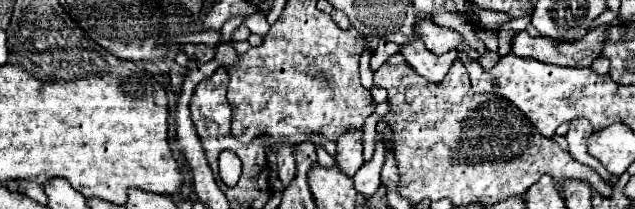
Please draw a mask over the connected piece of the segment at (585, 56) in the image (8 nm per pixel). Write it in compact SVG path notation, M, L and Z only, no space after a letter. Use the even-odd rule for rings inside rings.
M604 23L600 27L596 27L594 31L590 31L582 41L574 41L574 45L570 43L560 43L560 41L550 41L546 37L528 37L526 31L518 33L514 37L514 43L512 43L512 51L518 55L518 57L530 57L530 59L536 59L536 61L542 61L542 63L550 63L550 65L562 65L562 67L590 67L594 59L598 59L602 55L602 47L604 47L604 41L608 39L608 29L612 25Z

